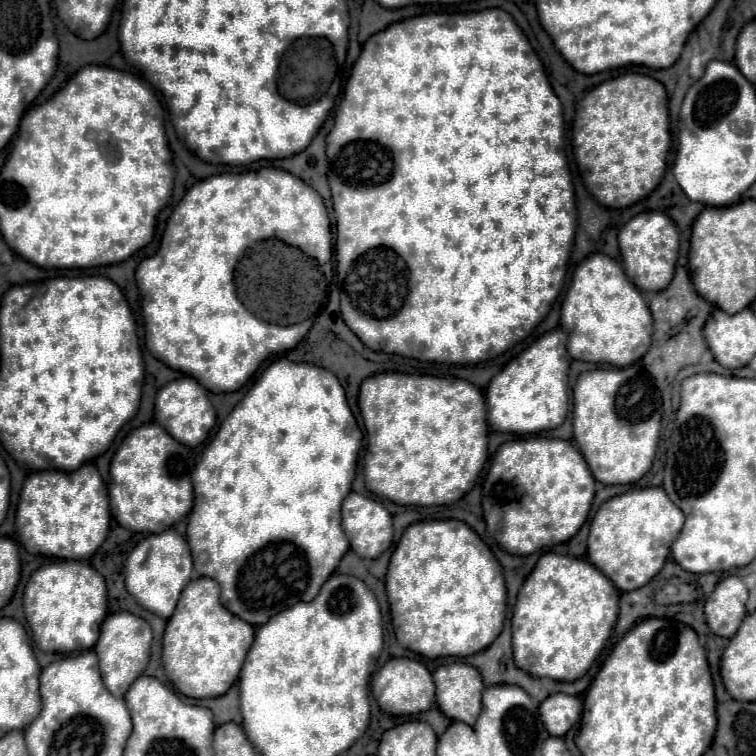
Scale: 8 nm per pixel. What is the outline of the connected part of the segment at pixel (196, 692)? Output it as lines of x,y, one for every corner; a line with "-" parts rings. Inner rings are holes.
191,580
181,592
163,636
163,668
167,678
189,698
215,698
225,694
239,676
245,654
253,644
253,632
251,624
223,608
215,580

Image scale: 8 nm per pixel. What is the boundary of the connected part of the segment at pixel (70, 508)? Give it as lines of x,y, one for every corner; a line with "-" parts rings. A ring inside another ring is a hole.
83,464
75,472
33,472
21,490
15,530
17,540
31,554
89,560
108,535
110,520
107,486
93,464

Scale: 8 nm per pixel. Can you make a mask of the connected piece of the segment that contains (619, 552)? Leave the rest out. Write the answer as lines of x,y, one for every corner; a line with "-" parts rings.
661,486
637,488
601,504
591,520
587,560
595,564
621,592
645,586
665,564
669,546
683,528
683,512
671,504

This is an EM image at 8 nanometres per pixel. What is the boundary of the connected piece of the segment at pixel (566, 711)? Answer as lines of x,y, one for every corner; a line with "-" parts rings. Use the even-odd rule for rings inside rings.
561,692
547,696
539,706
539,714
543,716
543,724
551,736
565,736
565,732
579,722
581,710
583,704
577,696

